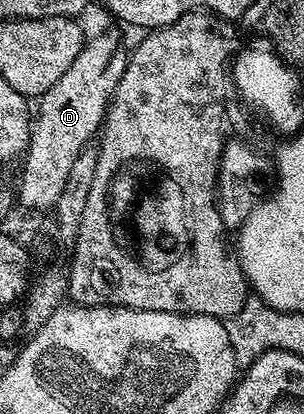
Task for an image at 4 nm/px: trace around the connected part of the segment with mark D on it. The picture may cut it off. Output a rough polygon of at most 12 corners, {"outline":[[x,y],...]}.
{"outline":[[91,35],[40,95],[21,202],[56,205],[101,133],[129,51]]}

